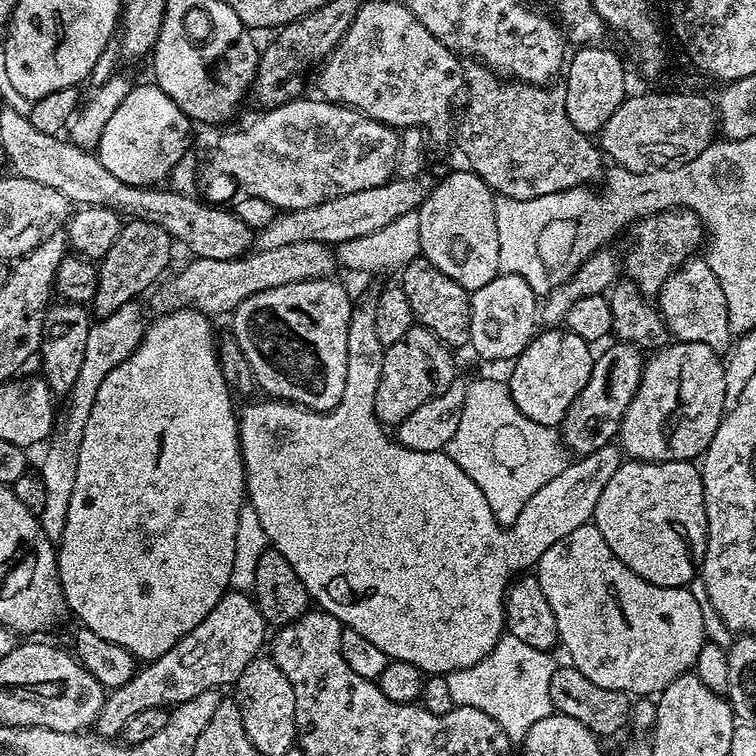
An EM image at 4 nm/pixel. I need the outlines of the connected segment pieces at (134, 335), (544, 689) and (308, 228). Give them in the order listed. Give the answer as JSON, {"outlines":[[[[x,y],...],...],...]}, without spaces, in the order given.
{"outlines":[[[[132,301],[120,306],[113,315],[93,323],[90,334],[87,335],[86,357],[82,362],[81,373],[75,378],[74,386],[66,398],[68,406],[62,424],[62,435],[53,435],[49,441],[51,444],[40,469],[40,475],[46,485],[46,503],[39,512],[38,519],[43,533],[53,544],[59,543],[65,532],[66,513],[69,510],[70,496],[73,494],[74,478],[77,477],[78,450],[81,449],[82,434],[85,433],[87,419],[90,418],[98,389],[106,375],[137,348],[144,334],[146,322],[142,320],[142,310],[138,305],[137,301]]],[[[505,634],[482,662],[447,673],[450,695],[456,706],[490,714],[490,718],[502,726],[509,740],[522,742],[536,722],[553,715],[550,678],[554,678],[558,664],[552,658],[552,652],[534,650],[534,646],[527,642]]],[[[421,174],[414,177],[395,177],[382,186],[371,187],[370,190],[355,191],[354,194],[340,195],[328,199],[318,206],[289,209],[279,213],[270,226],[261,229],[256,236],[259,249],[274,249],[288,246],[293,242],[316,241],[329,246],[339,246],[342,242],[354,238],[366,237],[382,230],[395,218],[406,213],[416,212],[432,189],[433,177]]]]}

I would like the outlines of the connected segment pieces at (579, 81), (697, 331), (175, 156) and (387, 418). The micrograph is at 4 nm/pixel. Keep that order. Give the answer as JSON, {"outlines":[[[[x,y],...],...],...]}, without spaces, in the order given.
{"outlines":[[[[580,46],[571,53],[566,64],[568,81],[562,84],[566,98],[566,114],[582,133],[596,134],[606,126],[610,114],[626,99],[624,92],[624,64],[616,52],[604,46]]],[[[690,258],[678,271],[670,274],[660,288],[658,307],[664,317],[664,325],[677,341],[702,343],[717,354],[723,353],[733,343],[726,294],[722,294],[722,286],[718,286],[718,278],[714,278],[714,270],[710,270],[707,259]]],[[[140,82],[112,113],[98,140],[96,153],[106,170],[119,181],[126,182],[127,185],[151,187],[165,181],[177,162],[189,153],[192,128],[194,128],[193,123],[185,112],[160,87],[154,82],[148,84]]],[[[414,326],[398,338],[398,342],[387,345],[382,362],[382,378],[374,398],[374,410],[380,423],[385,426],[397,426],[418,406],[430,402],[442,394],[457,379],[456,360],[453,349],[440,341],[434,333],[425,328]]]]}

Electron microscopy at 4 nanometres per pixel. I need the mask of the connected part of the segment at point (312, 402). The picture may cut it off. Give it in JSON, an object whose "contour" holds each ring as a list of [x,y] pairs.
{"contour":[[[325,278],[274,286],[246,298],[231,313],[231,335],[236,337],[238,346],[242,346],[242,354],[246,354],[246,362],[250,362],[254,370],[261,393],[302,408],[311,408],[313,412],[331,412],[342,402],[342,390],[346,390],[348,335],[354,300],[348,297],[347,290],[338,281]]]}

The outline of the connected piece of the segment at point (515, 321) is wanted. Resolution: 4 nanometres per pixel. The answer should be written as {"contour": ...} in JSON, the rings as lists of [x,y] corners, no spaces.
{"contour":[[[501,274],[471,293],[470,348],[484,360],[515,361],[538,331],[538,293],[522,278]]]}

